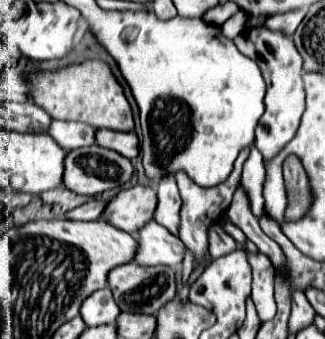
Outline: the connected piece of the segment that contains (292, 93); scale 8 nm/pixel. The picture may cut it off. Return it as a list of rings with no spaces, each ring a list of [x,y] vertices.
[[[268,27],[246,29],[234,39],[240,53],[254,59],[262,71],[266,81],[266,97],[264,97],[264,115],[260,117],[260,125],[256,127],[254,145],[264,155],[264,161],[270,161],[278,155],[284,145],[296,135],[300,125],[300,117],[304,113],[304,85],[302,85],[302,57],[294,47],[294,41],[280,31],[270,31]]]

